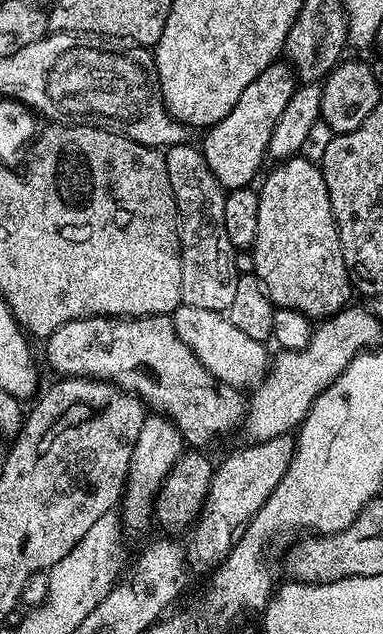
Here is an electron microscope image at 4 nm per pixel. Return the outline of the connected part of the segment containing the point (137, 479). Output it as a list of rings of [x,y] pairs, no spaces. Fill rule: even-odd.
[[[157,412],[144,416],[137,443],[133,443],[133,459],[129,459],[127,484],[121,498],[121,509],[124,509],[121,517],[127,525],[143,525],[147,520],[152,520],[153,502],[159,493],[159,487],[173,469],[173,463],[177,463],[177,459],[184,451],[185,442],[181,431],[168,417]]]

